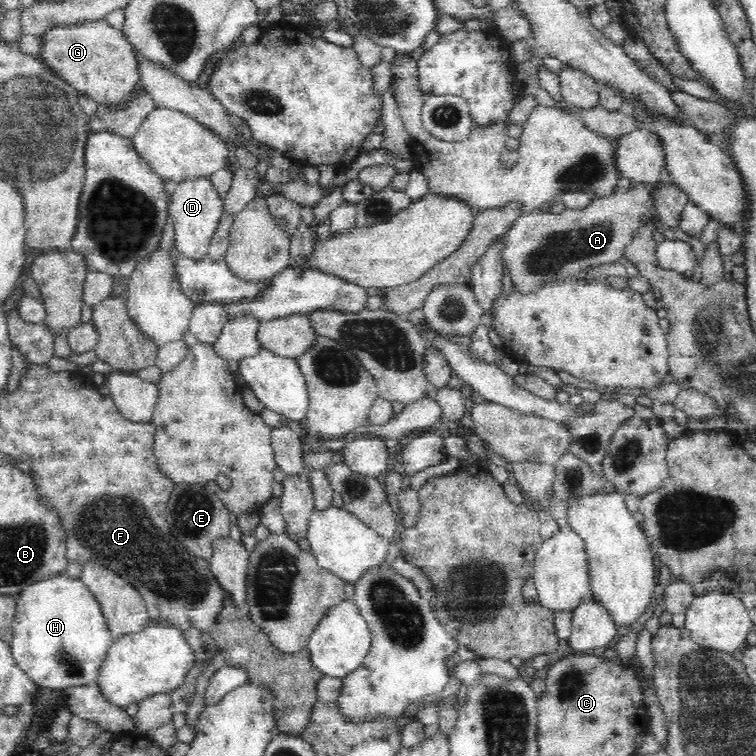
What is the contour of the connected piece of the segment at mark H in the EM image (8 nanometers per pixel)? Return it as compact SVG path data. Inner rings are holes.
M65 572L29 584L16 596L14 622L10 624L13 639L10 648L16 664L38 687L63 691L65 688L91 685L97 682L103 662L112 646L112 631L99 600L89 591L81 579L69 577Z

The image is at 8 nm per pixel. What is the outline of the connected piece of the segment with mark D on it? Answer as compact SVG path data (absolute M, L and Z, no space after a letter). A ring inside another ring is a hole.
M208 177L186 178L176 186L170 196L169 217L174 221L177 254L192 259L204 258L223 215L223 199Z

